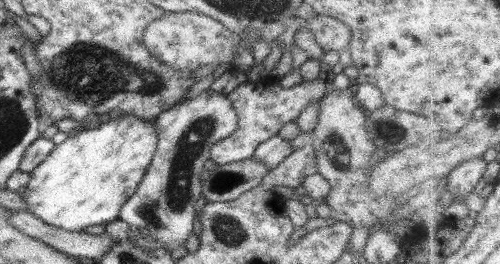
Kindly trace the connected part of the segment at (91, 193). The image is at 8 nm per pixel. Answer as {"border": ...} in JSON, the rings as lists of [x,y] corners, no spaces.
{"border":[[[125,115],[105,123],[85,124],[71,133],[64,142],[57,144],[43,161],[30,173],[30,180],[18,194],[25,202],[27,212],[55,228],[67,232],[83,232],[87,226],[117,220],[119,209],[133,195],[157,145],[156,127],[151,123]]]}

